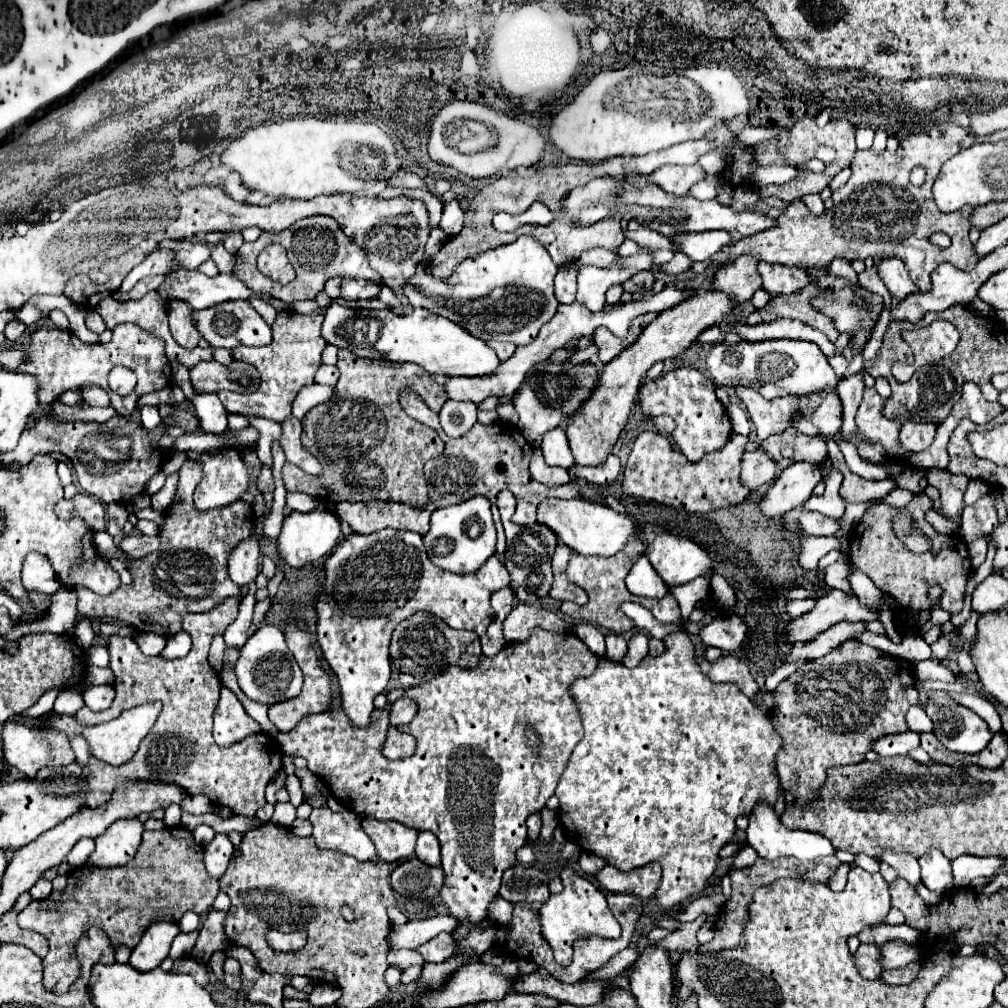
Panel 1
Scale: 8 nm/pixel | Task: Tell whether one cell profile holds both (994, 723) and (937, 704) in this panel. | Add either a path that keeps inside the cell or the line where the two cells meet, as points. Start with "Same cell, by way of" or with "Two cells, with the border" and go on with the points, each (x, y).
Two cells, with the border (949, 693), (951, 698), (954, 698), (958, 703), (971, 709), (976, 715), (984, 719), (993, 734)

